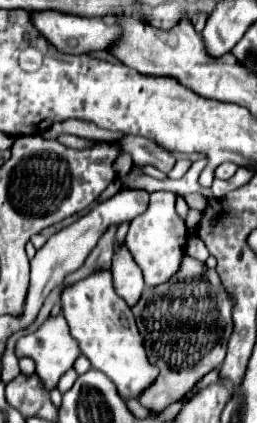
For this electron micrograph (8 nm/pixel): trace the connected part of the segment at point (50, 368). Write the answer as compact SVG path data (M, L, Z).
M56 316L48 318L34 334L22 336L16 344L16 354L18 358L34 358L36 374L42 378L46 390L52 390L58 378L72 368L80 350L74 338L70 338L66 320Z

